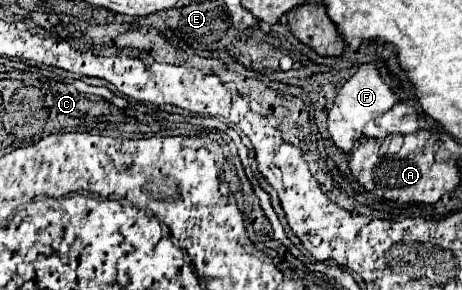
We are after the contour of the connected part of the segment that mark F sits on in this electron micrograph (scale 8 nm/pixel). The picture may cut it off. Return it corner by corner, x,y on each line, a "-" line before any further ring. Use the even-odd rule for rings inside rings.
362,64
358,66
358,72
340,88
338,96
334,98
334,104
328,112
328,132
330,132
330,140
332,144
340,150
340,152
348,152
348,148
352,148
354,138
362,136
362,128
368,120
382,116
384,112
388,112
394,104
398,102
398,96
382,82
378,70
374,64

